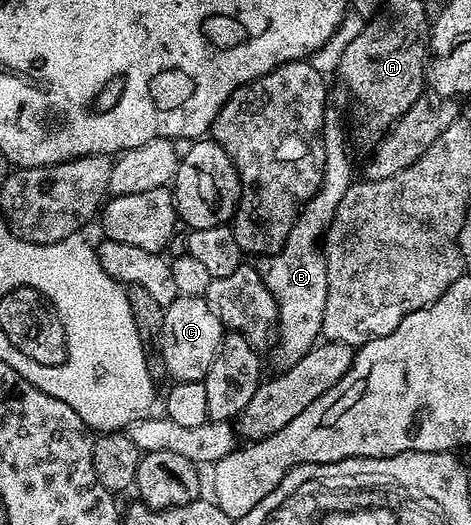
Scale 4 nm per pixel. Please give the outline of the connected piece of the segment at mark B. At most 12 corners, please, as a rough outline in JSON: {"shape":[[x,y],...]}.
{"shape":[[322,129],[324,173],[288,241],[257,260],[278,302],[274,363],[323,338],[324,240],[356,175],[346,131]]}

